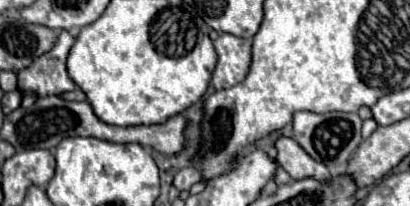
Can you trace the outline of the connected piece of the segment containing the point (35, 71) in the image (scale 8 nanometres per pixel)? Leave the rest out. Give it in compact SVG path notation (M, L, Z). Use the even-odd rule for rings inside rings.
M60 31L60 37L52 51L34 59L34 63L18 73L18 91L30 93L36 97L48 97L74 91L76 83L66 71L66 57L74 43L74 37L68 31Z

